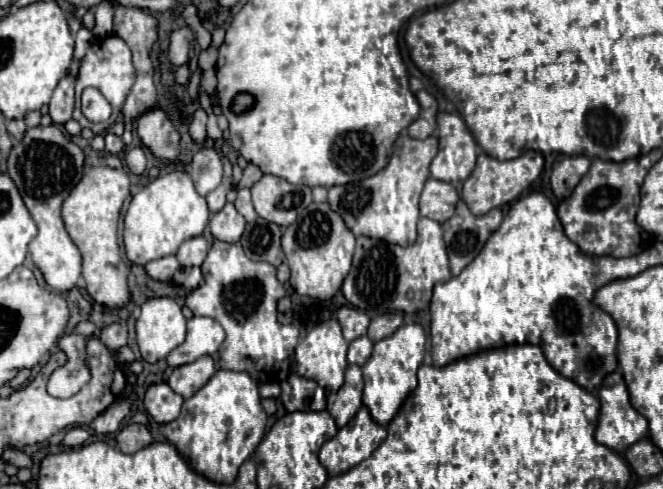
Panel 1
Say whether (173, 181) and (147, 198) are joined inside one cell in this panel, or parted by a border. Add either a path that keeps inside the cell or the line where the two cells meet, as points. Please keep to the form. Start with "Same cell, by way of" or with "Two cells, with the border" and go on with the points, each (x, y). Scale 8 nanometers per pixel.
Same cell, by way of (163, 195)

